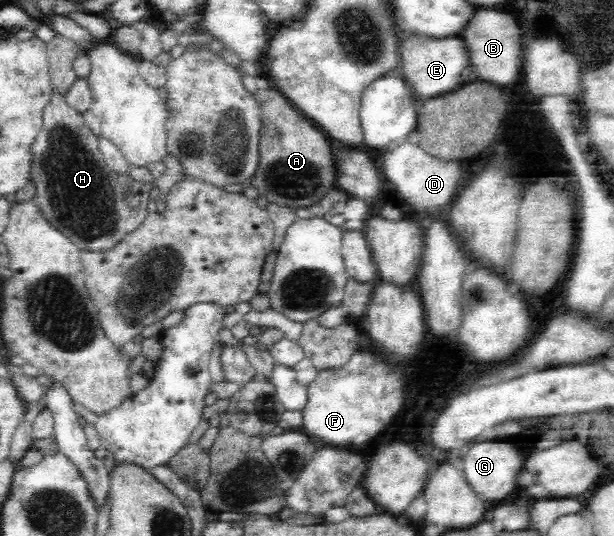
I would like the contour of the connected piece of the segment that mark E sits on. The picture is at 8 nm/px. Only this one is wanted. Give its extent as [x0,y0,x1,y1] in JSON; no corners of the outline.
[399,37,469,99]

